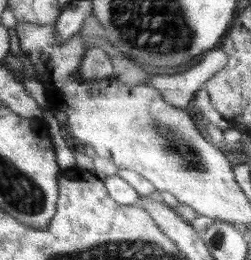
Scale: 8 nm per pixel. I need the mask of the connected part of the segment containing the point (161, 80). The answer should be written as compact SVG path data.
M214 48L211 53L205 53L202 60L187 71L167 73L149 77L149 85L159 88L165 101L175 107L185 109L193 101L196 93L203 87L207 88L208 81L228 64L228 55L224 49Z

